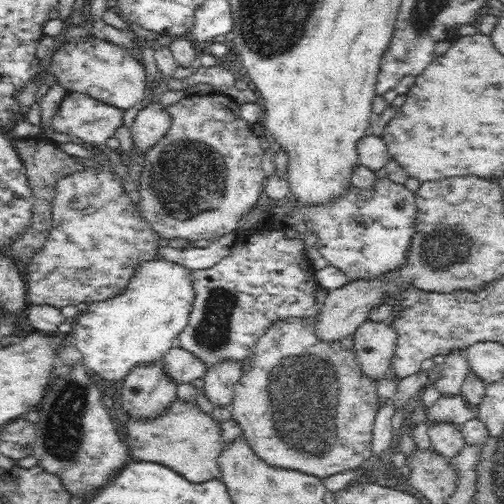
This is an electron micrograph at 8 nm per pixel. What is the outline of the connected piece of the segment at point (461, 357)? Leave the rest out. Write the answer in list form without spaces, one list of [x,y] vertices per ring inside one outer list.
[[[455,350],[445,355],[437,378],[431,382],[442,395],[460,395],[468,372],[471,372],[471,367],[466,361],[464,351]]]

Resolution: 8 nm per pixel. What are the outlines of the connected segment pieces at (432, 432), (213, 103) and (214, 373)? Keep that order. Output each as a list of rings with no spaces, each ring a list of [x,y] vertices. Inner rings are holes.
[[[448,421],[431,424],[428,428],[428,435],[430,435],[431,448],[448,460],[456,456],[456,453],[459,453],[465,445],[458,425]]]
[[[215,92],[205,96],[189,95],[166,107],[172,120],[171,128],[144,154],[136,178],[140,192],[137,207],[158,237],[192,242],[202,238],[214,240],[233,231],[239,232],[238,222],[257,207],[256,201],[267,182],[262,169],[264,151],[251,124],[240,118],[239,106],[231,97]]]
[[[220,361],[203,376],[203,392],[214,406],[229,408],[242,375],[242,362]]]

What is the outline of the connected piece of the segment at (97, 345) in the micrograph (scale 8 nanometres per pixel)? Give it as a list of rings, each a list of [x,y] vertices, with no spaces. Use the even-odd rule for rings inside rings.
[[[159,259],[142,263],[130,279],[124,292],[108,300],[88,303],[88,307],[78,315],[72,329],[75,335],[70,342],[82,355],[88,371],[100,375],[104,380],[118,381],[123,379],[132,368],[146,366],[146,363],[159,361],[172,348],[172,338],[178,336],[188,324],[188,314],[192,312],[196,291],[192,285],[192,270],[176,261]]]

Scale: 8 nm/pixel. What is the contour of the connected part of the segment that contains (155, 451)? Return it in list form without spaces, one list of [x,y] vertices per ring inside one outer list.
[[[177,397],[163,413],[151,419],[129,416],[126,428],[130,444],[128,449],[136,460],[163,464],[193,483],[221,478],[217,460],[227,447],[222,443],[221,424],[210,417],[210,413],[203,412],[197,403]]]

